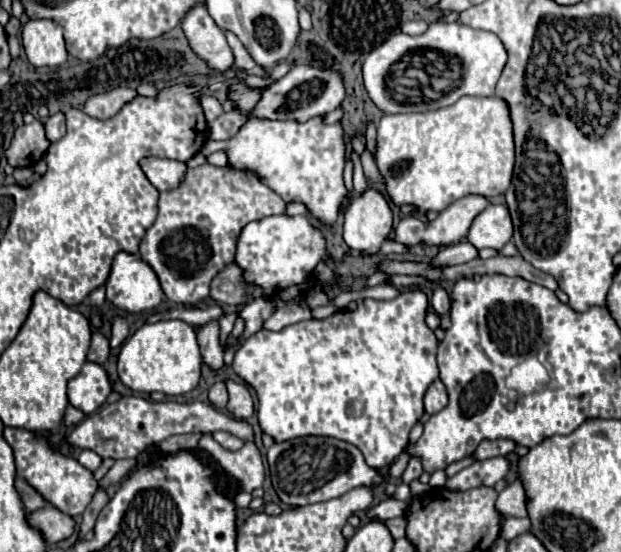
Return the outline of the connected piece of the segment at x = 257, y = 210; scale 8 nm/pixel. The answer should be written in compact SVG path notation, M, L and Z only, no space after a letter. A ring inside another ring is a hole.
M212 164L188 168L186 176L178 188L160 192L158 218L146 230L146 234L140 242L140 256L154 268L168 300L180 302L180 304L194 304L198 300L208 298L210 280L222 266L232 262L234 250L236 250L236 238L238 238L240 230L252 220L260 220L264 216L284 214L284 212L286 212L286 202L282 200L282 196L274 194L274 190L270 190L266 184L262 184L262 180L254 172L238 170L232 166L218 168Z

